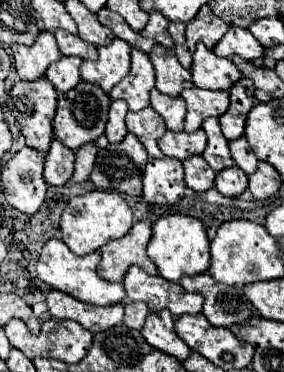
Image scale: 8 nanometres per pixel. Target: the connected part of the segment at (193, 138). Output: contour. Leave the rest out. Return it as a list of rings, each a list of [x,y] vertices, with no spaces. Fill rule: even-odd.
[[[166,130],[164,136],[158,140],[158,146],[166,156],[184,160],[188,156],[202,154],[206,148],[206,142],[208,142],[208,136],[204,130],[196,130],[196,132]]]

